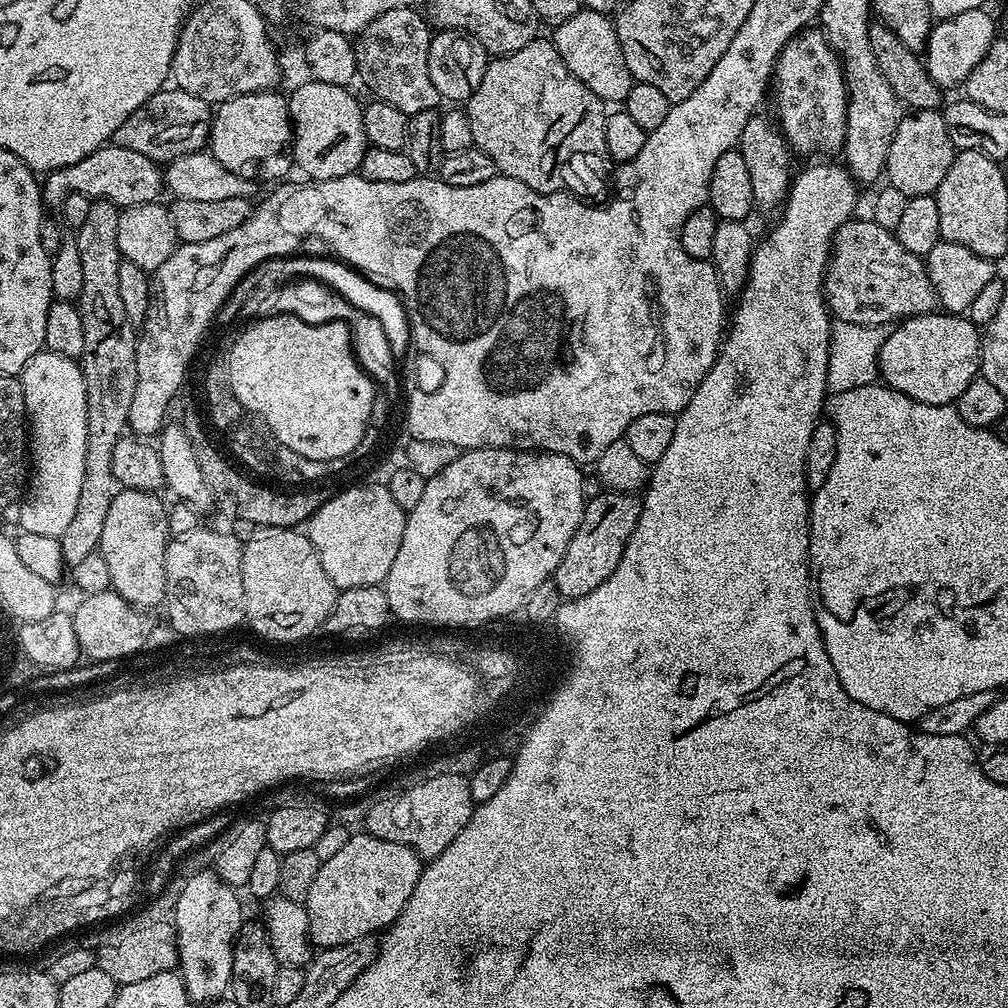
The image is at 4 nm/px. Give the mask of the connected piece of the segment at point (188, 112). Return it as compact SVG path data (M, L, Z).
M168 86L138 106L138 110L134 110L134 114L130 114L118 130L114 130L111 143L126 150L135 150L137 154L146 154L146 158L157 162L182 158L191 152L201 151L209 143L213 115L213 105L188 94L186 90Z

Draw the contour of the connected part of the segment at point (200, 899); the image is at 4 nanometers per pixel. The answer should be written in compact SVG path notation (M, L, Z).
M207 870L189 876L185 889L177 900L174 927L178 971L193 1005L211 1005L229 991L234 966L234 946L241 935L240 923L244 920L244 912L240 909L240 900L236 896L239 896L237 889L222 882L215 871Z

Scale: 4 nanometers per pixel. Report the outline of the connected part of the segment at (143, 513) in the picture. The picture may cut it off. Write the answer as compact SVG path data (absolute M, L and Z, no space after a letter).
M133 488L117 491L114 502L110 502L110 510L106 514L106 523L102 530L99 551L106 558L106 566L110 569L111 590L118 593L134 609L151 610L155 604L164 604L166 590L166 550L168 549L168 513L166 504L154 492L143 492Z

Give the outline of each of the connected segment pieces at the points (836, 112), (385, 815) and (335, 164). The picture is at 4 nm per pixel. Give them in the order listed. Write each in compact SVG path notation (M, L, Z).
M805 30L803 32L796 33L795 36L789 40L788 45L780 51L780 56L776 60L776 66L774 69L774 92L776 88L776 112L774 111L775 119L778 121L778 127L780 133L784 135L784 141L788 143L789 149L797 157L800 156L812 156L808 158L816 158L819 152L836 152L839 153L844 147L844 135L846 134L846 122L848 121L848 85L844 82L844 69L840 62L840 57L836 55L831 46L828 44L828 40L824 37L823 31Z
M439 775L438 778L433 778L430 782L423 783L422 786L414 786L413 789L406 789L394 798L378 802L366 815L362 828L369 836L382 838L384 842L398 842L402 846L414 849L421 861L427 862L438 854L442 854L442 850L446 850L446 846L450 846L450 842L458 838L462 826L470 822L473 807L474 801L470 794L467 776Z
M313 78L306 80L305 84L298 85L288 96L288 112L292 115L292 159L295 167L297 169L301 168L301 170L305 172L305 177L307 177L308 180L333 180L334 178L342 178L343 176L359 173L364 151L370 147L368 139L366 138L366 130L364 129L364 110L361 101L356 101L355 98L351 96L351 91L342 85L330 85L327 82L318 81Z

